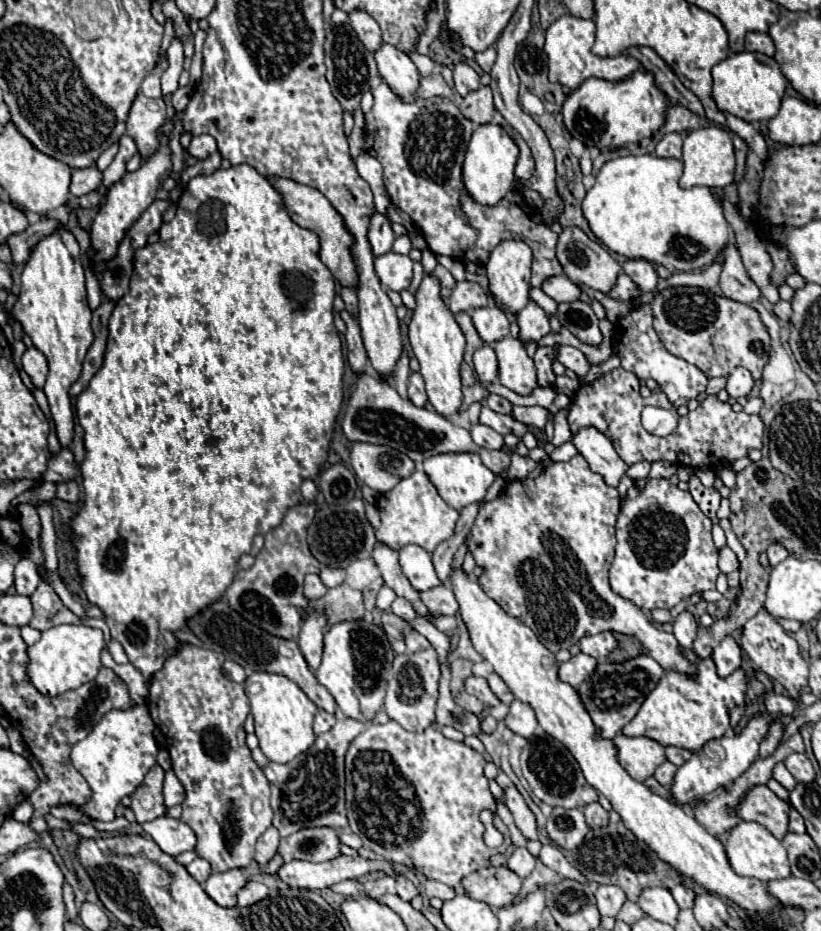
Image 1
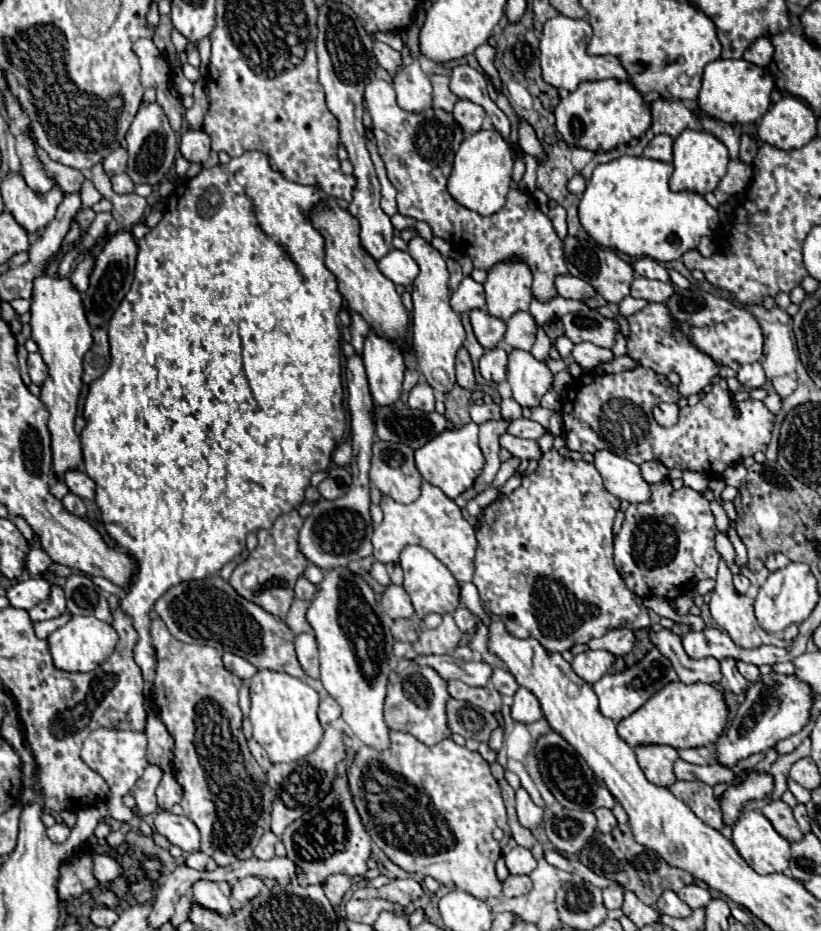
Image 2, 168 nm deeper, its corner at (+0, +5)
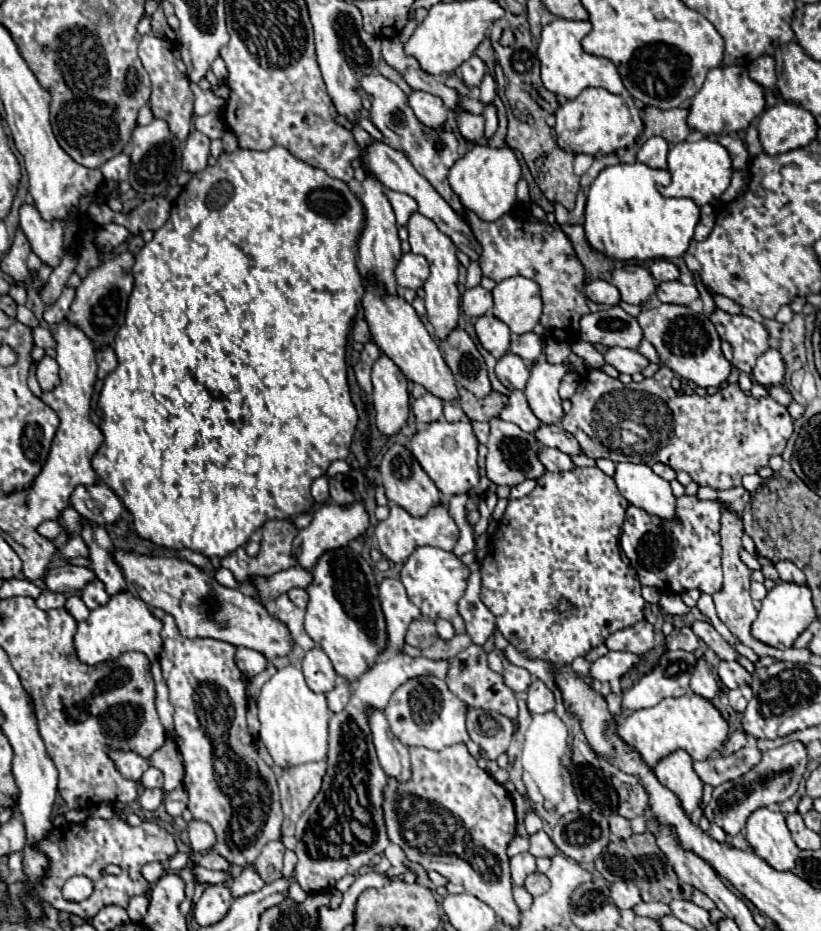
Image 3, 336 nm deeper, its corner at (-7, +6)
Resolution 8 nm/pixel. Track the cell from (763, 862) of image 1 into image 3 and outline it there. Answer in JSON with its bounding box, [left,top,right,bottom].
[746,808,800,870]

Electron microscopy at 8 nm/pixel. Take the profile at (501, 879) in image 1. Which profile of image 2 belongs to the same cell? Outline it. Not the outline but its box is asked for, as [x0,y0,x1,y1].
[501,875,531,897]

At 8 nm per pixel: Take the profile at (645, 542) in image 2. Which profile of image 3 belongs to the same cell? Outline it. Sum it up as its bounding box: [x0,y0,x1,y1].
[620,496,722,594]

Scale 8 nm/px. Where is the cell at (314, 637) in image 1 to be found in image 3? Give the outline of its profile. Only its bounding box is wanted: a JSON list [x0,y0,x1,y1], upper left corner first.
[302,648,338,692]

